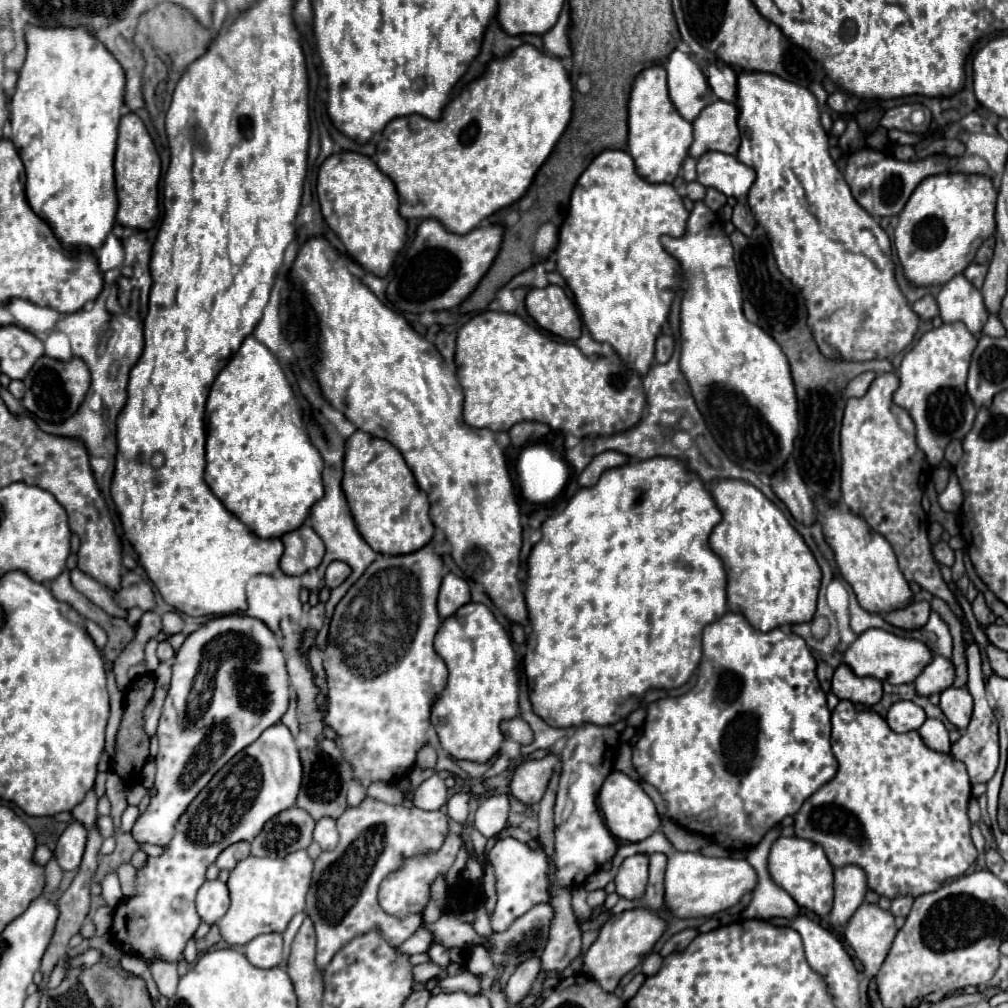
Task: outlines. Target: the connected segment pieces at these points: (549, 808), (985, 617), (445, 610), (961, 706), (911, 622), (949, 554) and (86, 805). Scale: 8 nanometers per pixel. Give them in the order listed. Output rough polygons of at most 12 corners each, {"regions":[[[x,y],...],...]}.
{"regions":[[[553,771],[539,803],[539,837],[553,853],[553,803],[559,773]],[[979,593],[973,601],[973,615],[977,623],[985,625],[995,623],[995,615],[985,605],[983,595]],[[447,573],[439,591],[439,617],[471,601],[465,579]],[[945,689],[939,707],[959,731],[971,721],[967,689]],[[913,601],[887,613],[893,627],[913,631],[925,627],[931,605]],[[945,541],[933,547],[939,563],[951,567],[955,561],[953,549]],[[89,791],[71,813],[87,831],[97,821],[97,797]]]}

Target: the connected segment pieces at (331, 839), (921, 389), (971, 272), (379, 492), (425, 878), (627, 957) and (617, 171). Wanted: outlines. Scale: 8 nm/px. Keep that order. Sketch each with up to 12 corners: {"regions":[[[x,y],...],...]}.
{"regions":[[[323,817],[315,825],[313,839],[323,851],[339,841],[335,821]],[[943,323],[899,367],[893,401],[939,467],[977,409],[965,377],[977,339]],[[971,263],[965,275],[977,289],[983,287],[987,265]],[[347,439],[343,491],[377,553],[433,537],[427,493],[385,439]],[[449,833],[437,853],[417,855],[379,889],[395,917],[423,911],[429,887],[453,865],[463,839]],[[649,909],[613,915],[583,953],[601,989],[649,955],[665,921]],[[625,151],[579,177],[556,248],[591,337],[647,375],[687,209]]]}

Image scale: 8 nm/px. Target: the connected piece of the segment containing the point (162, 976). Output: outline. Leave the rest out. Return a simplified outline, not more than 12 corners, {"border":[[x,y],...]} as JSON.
{"border":[[153,961],[149,965],[163,997],[173,997],[179,975],[175,963]]}

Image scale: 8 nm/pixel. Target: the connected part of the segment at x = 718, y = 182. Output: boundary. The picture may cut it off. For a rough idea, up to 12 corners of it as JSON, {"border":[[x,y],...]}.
{"border":[[709,151],[697,181],[737,199],[755,173],[733,155]]}

